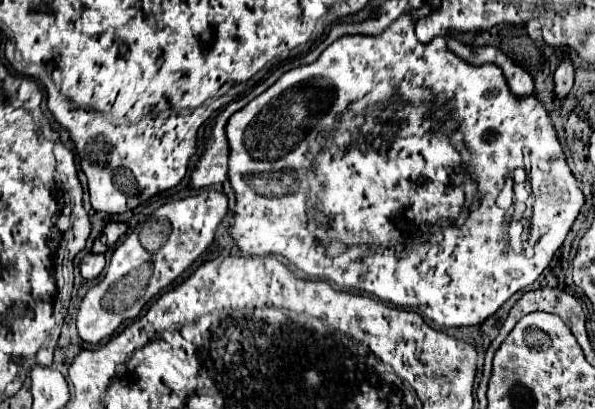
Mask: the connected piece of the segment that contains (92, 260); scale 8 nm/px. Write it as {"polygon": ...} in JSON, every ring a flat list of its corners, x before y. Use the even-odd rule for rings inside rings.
{"polygon":[[87,253,87,255,81,259,81,265,79,265,81,275,83,275,85,279,95,279,95,277,99,277,99,273,103,271,103,267,105,267,105,257,103,257,103,255,95,255,95,253]]}

